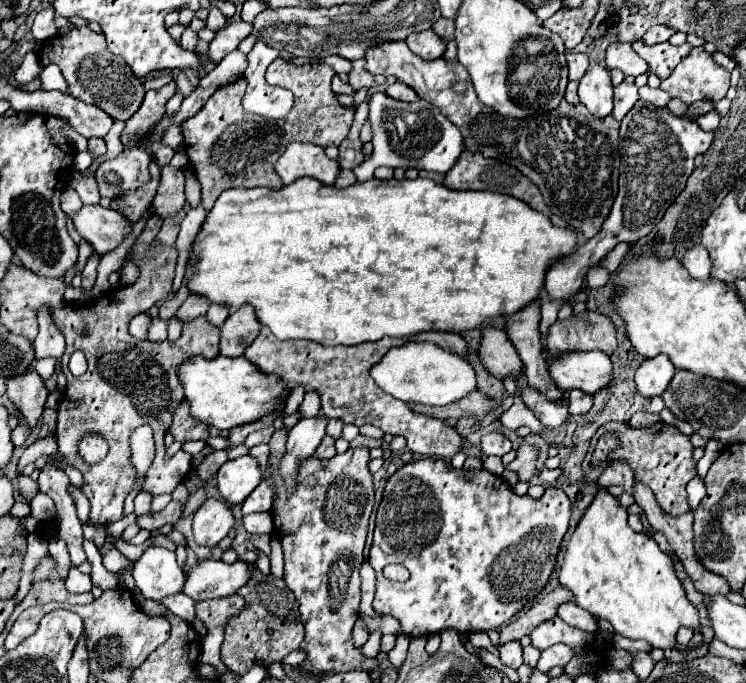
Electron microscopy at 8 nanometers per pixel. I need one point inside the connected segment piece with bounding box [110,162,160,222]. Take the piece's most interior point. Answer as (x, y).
(132, 205)

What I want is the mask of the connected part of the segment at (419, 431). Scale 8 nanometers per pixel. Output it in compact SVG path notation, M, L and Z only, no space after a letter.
M262 326L258 338L248 346L244 356L250 362L254 362L262 372L278 374L288 384L288 392L296 384L302 384L306 390L318 390L320 398L322 398L322 410L328 418L340 418L340 420L356 424L356 426L374 424L374 426L382 428L388 434L402 434L408 442L410 452L418 452L422 456L434 456L434 458L452 458L456 452L462 450L462 444L464 444L462 438L458 436L458 432L452 426L444 424L438 418L430 418L430 416L424 416L424 414L414 414L408 408L408 404L404 404L400 400L394 400L390 394L380 390L374 384L374 380L370 378L368 370L386 354L386 350L392 348L392 346L402 346L404 342L406 342L406 338L404 340L382 338L380 342L364 342L360 346L330 346L330 348L326 348L326 346L320 346L316 342L280 342L266 326Z

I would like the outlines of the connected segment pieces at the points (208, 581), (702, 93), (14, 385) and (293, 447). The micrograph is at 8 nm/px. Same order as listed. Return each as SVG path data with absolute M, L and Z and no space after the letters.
M204 560L198 562L190 574L186 574L184 594L194 600L210 600L210 598L224 598L236 594L254 572L254 564L236 560L234 564Z
M694 48L676 70L662 80L662 90L672 92L686 104L708 98L717 102L725 97L730 88L730 72L714 64L712 56L702 48Z
M26 370L20 376L8 378L6 386L8 386L8 392L6 392L8 398L16 404L16 408L20 408L28 426L34 428L38 418L42 416L44 402L48 396L44 380L38 376L36 370Z
M316 416L316 418L298 420L298 424L288 432L286 452L278 462L278 472L288 492L296 490L298 466L302 460L314 454L314 450L318 448L320 440L326 434L324 428L326 428L326 418Z

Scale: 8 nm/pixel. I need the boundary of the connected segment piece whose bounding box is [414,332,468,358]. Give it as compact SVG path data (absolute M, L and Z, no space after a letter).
M428 332L428 334L418 334L414 338L416 342L432 342L440 348L450 350L452 354L458 354L462 358L466 358L468 354L468 344L460 334L448 334L448 332Z

